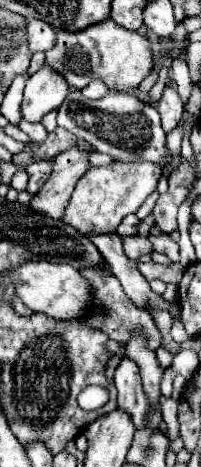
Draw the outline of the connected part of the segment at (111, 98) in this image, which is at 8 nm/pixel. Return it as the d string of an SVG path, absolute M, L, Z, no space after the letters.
M173 47L169 53L157 57L155 69L147 75L147 79L143 79L143 83L139 85L139 91L135 91L135 93L109 93L103 99L91 101L91 99L83 97L79 89L71 89L67 99L57 109L57 125L71 131L75 137L87 141L95 151L107 153L121 163L133 163L133 161L139 161L139 163L153 161L157 165L171 163L171 159L165 161L165 137L163 137L159 113L157 113L155 105L143 103L137 97L137 93L149 91L155 85L165 59L167 57L175 59L183 49L185 47Z

